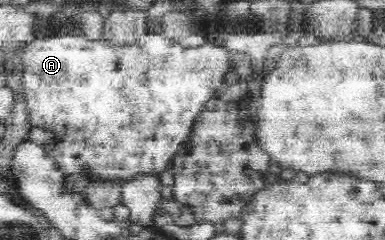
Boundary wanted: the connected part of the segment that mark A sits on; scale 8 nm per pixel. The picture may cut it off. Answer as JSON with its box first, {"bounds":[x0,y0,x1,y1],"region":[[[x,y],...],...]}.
{"bounds":[21,34,232,179],"region":[[[162,34],[150,35],[144,39],[138,39],[132,45],[112,45],[103,39],[100,41],[90,41],[82,35],[59,35],[46,36],[38,38],[28,43],[21,55],[22,60],[22,87],[27,95],[27,110],[35,127],[46,127],[61,137],[61,144],[47,146],[47,150],[54,155],[59,165],[62,165],[64,173],[72,174],[87,169],[94,179],[112,179],[119,177],[120,179],[128,179],[136,173],[162,173],[169,170],[171,161],[176,153],[179,152],[183,141],[188,139],[189,133],[192,131],[196,118],[203,110],[204,104],[214,97],[218,96],[221,88],[225,87],[226,73],[232,71],[232,53],[230,49],[222,45],[220,42],[206,42],[198,47],[183,47],[173,42],[165,41]]]}

